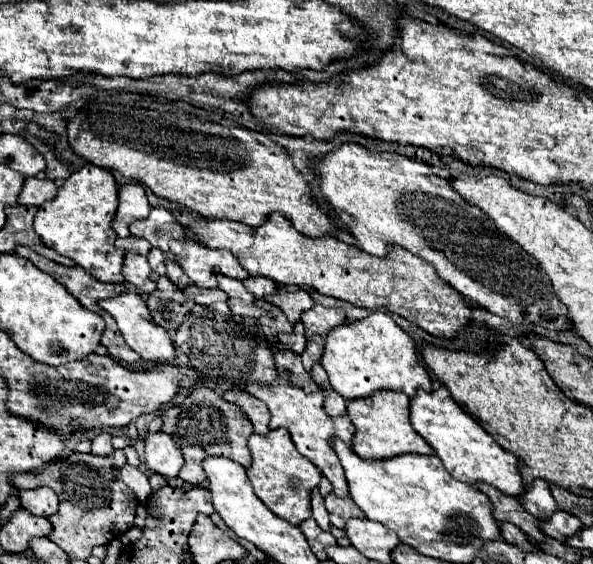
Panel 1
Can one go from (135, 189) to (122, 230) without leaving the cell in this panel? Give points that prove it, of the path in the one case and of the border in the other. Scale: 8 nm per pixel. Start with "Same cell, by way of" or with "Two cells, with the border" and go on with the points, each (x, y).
Same cell, by way of (131, 207)

